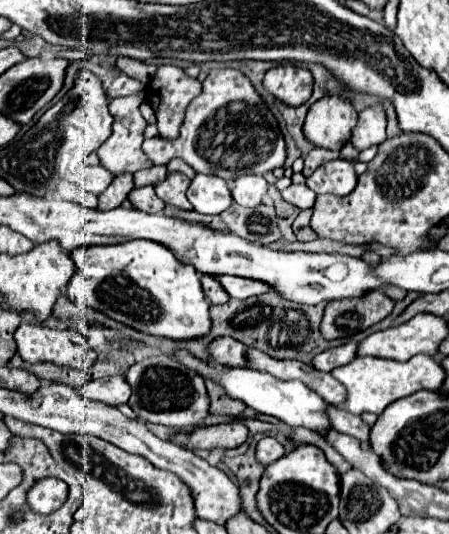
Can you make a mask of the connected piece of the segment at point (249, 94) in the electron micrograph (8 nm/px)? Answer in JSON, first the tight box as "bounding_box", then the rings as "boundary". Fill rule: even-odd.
{"bounding_box":[142,68,286,178],"boundary":[[[214,68],[208,72],[206,80],[202,82],[202,92],[198,98],[194,98],[184,114],[182,122],[182,140],[168,140],[162,136],[154,136],[150,140],[144,140],[142,144],[144,154],[154,162],[166,166],[172,158],[180,158],[194,168],[194,172],[214,174],[220,178],[236,178],[244,174],[264,174],[274,168],[282,168],[286,160],[286,142],[278,128],[278,120],[268,110],[260,94],[254,90],[252,82],[234,68]]]}

